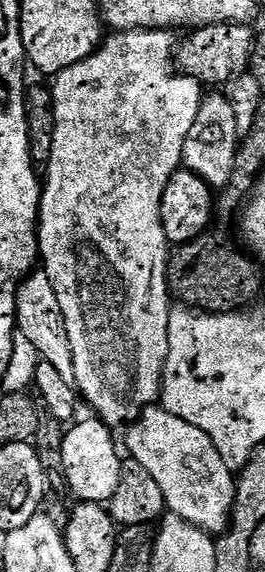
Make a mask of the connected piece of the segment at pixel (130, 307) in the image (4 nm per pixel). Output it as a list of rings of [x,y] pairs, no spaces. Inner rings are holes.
[[[169,30],[119,31],[111,34],[94,54],[61,71],[52,83],[55,133],[52,137],[51,157],[44,167],[46,175],[44,171],[42,204],[38,210],[38,253],[41,266],[48,273],[52,289],[60,301],[61,312],[64,313],[64,325],[68,329],[68,341],[72,345],[73,386],[81,398],[83,395],[90,402],[90,407],[94,410],[91,412],[111,429],[125,428],[134,420],[140,419],[146,407],[155,406],[159,402],[162,374],[168,357],[168,325],[172,299],[167,290],[167,263],[171,248],[162,224],[162,198],[168,181],[183,166],[184,141],[192,131],[192,121],[196,121],[196,113],[200,113],[204,98],[203,84],[176,70],[176,43],[174,47],[174,39],[170,35],[173,34]]]

